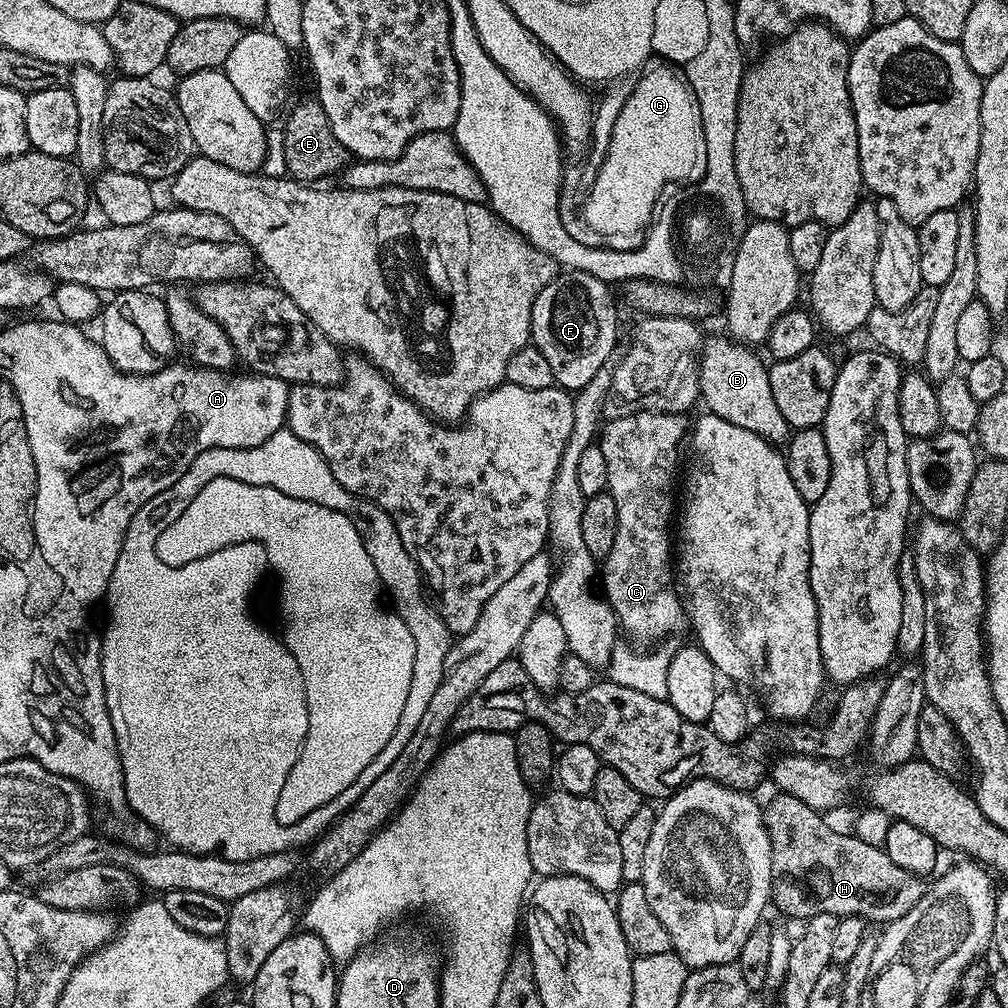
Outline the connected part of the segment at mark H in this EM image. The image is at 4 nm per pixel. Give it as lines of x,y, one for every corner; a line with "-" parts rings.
776,794
763,813
772,843
771,903
799,922
818,914
834,914
837,918
860,916
883,926
914,910
924,897
925,877
902,870
883,847
870,846
851,831
835,832
821,813
798,798

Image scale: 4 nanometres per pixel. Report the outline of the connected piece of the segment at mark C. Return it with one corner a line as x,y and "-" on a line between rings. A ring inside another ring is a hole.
636,412
632,416
619,416
617,420
607,421
603,425
598,436
598,443
602,450
602,455
606,458
606,474
608,475
608,495
614,498
618,506
618,530
614,534
614,546
608,556
602,560
602,576
604,572
604,590
602,596
612,608
616,616
617,625
628,636
633,636
636,640
641,640
641,645
648,646
651,640
654,642
663,641
665,638
675,637
675,632
685,631
686,617
684,615
684,603
680,601
680,593
674,587
674,540
668,537
668,527
672,524
672,487
676,484
676,463
682,460
682,445
690,431
690,420
687,415
678,412

